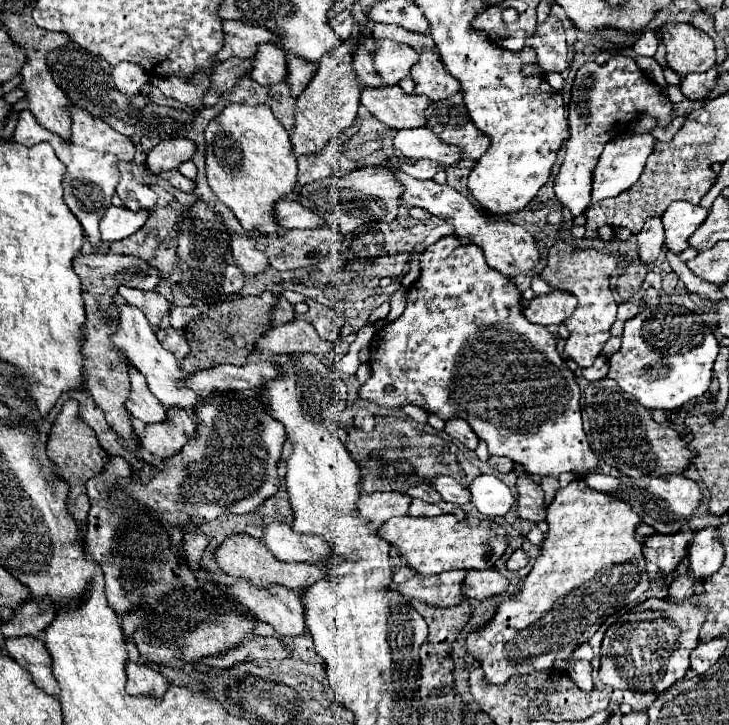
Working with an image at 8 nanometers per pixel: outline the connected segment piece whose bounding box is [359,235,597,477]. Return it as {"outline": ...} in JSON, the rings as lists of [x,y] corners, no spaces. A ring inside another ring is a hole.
{"outline":[[[455,235],[441,237],[437,243],[427,247],[421,255],[421,275],[409,287],[409,299],[407,299],[407,307],[405,307],[403,315],[375,333],[375,337],[371,341],[371,359],[369,359],[371,379],[361,387],[359,395],[367,401],[373,401],[373,403],[389,407],[389,409],[401,409],[403,405],[413,403],[413,405],[423,407],[427,413],[435,413],[443,421],[451,419],[451,417],[461,417],[473,427],[477,437],[487,443],[491,455],[503,455],[503,457],[509,457],[515,463],[521,463],[525,467],[525,473],[529,473],[529,475],[559,477],[561,473],[573,473],[577,477],[583,477],[583,475],[595,471],[597,457],[591,451],[591,447],[587,443],[587,437],[583,433],[583,427],[581,427],[581,409],[579,409],[579,393],[581,391],[577,387],[575,375],[573,375],[573,371],[561,373],[561,367],[565,365],[565,361],[557,353],[555,335],[551,335],[547,331],[547,327],[543,327],[543,325],[529,323],[523,317],[521,309],[523,309],[521,295],[517,293],[517,287],[513,285],[513,281],[507,279],[505,275],[501,275],[499,271],[491,269],[487,265],[483,251],[477,245],[461,245],[461,241]],[[387,387],[391,389],[391,393],[385,393]]]}

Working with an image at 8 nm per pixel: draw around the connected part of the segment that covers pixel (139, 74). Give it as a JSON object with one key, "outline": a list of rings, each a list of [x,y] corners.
{"outline":[[[123,61],[119,65],[113,67],[111,77],[115,81],[115,87],[121,89],[123,93],[139,93],[141,87],[149,81],[149,73],[137,65],[137,63],[129,63],[129,61]]]}

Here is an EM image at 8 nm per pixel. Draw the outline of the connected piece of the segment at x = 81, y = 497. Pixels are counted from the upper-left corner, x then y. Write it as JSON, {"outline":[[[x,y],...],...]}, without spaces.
{"outline":[[[67,399],[63,403],[61,413],[57,415],[53,427],[51,427],[51,435],[47,441],[47,455],[51,457],[51,461],[55,463],[55,471],[69,481],[71,485],[71,493],[69,493],[69,511],[73,513],[73,517],[77,519],[77,523],[83,523],[87,519],[89,513],[89,499],[85,493],[85,481],[89,477],[95,477],[95,473],[99,473],[103,469],[105,463],[105,449],[99,445],[95,431],[81,419],[79,415],[79,401],[75,399]]]}

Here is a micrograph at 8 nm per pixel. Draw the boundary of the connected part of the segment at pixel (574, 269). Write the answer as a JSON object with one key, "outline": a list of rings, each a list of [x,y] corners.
{"outline":[[[557,239],[547,253],[547,265],[539,277],[545,283],[549,283],[553,289],[563,289],[577,297],[575,313],[567,321],[563,321],[563,325],[569,329],[569,337],[565,341],[563,351],[565,357],[573,359],[579,367],[589,367],[593,359],[601,353],[605,341],[611,337],[609,327],[615,321],[617,301],[613,297],[609,281],[613,273],[621,271],[623,263],[625,263],[623,255],[617,253],[603,255],[597,249],[579,249],[563,239]]]}

